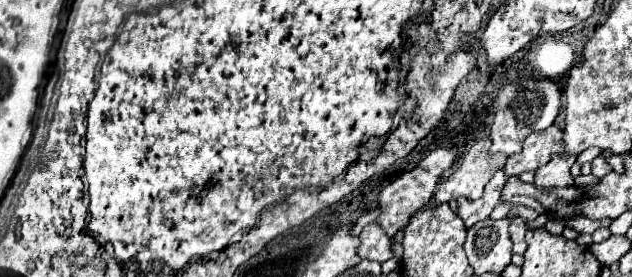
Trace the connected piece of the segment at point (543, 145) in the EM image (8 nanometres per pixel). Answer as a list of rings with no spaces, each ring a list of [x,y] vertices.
[[[548,126],[542,132],[532,132],[522,146],[520,154],[508,158],[504,172],[508,176],[518,176],[528,170],[536,170],[544,166],[554,154],[564,154],[562,130],[558,126]]]

